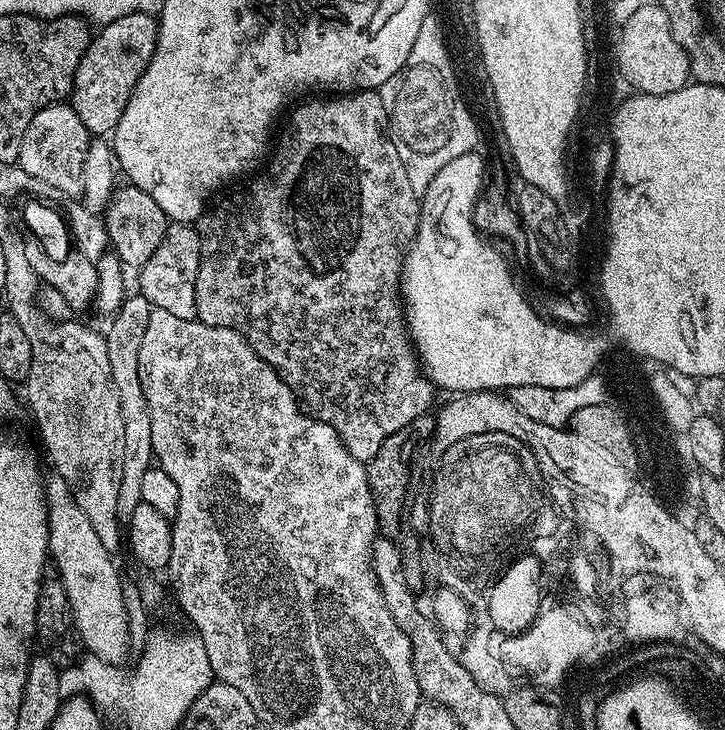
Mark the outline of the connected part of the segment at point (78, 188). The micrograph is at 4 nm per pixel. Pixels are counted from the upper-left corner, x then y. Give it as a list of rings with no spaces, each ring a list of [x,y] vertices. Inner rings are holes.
[[[57,102],[38,110],[34,122],[22,138],[22,154],[18,165],[40,182],[62,190],[65,198],[80,198],[84,194],[84,171],[90,143],[90,133],[82,126],[82,118],[74,114],[71,103]]]

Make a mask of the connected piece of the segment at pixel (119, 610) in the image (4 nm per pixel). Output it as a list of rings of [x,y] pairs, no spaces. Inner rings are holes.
[[[53,475],[44,489],[44,499],[48,502],[48,555],[51,563],[56,563],[62,586],[66,586],[66,598],[70,598],[70,610],[74,614],[76,632],[80,636],[83,651],[97,655],[104,662],[123,665],[128,656],[130,641],[128,638],[128,619],[126,618],[126,602],[124,601],[124,584],[120,580],[120,572],[116,569],[113,553],[102,546],[98,534],[90,527],[86,514],[78,507],[72,497],[72,487],[59,475]]]

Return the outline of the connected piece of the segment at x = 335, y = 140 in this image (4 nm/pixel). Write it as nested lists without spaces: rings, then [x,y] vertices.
[[[379,91],[336,94],[331,98],[308,98],[297,103],[291,112],[292,117],[289,118],[280,141],[277,144],[275,141],[274,151],[267,161],[268,173],[252,178],[257,180],[249,179],[249,184],[241,192],[226,197],[221,204],[213,203],[201,214],[199,220],[195,221],[196,233],[200,235],[196,319],[201,320],[206,326],[229,328],[242,334],[248,345],[256,351],[258,358],[265,360],[292,387],[303,407],[316,419],[329,424],[338,434],[338,438],[342,438],[346,450],[354,454],[354,458],[367,462],[374,458],[374,454],[378,454],[382,442],[386,442],[390,434],[398,434],[398,430],[410,426],[414,418],[425,415],[431,409],[428,407],[432,404],[434,385],[425,376],[416,349],[412,347],[412,337],[408,335],[406,308],[402,303],[404,257],[420,225],[422,200],[414,186],[410,186],[406,166],[402,166],[402,158],[398,158],[398,150],[388,130],[388,111]]]

